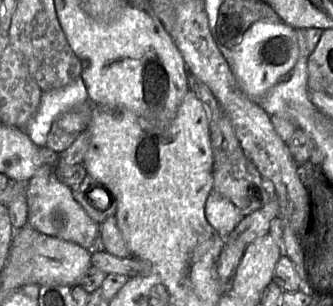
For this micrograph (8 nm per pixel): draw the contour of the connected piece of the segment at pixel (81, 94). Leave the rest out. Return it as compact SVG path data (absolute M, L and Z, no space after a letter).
M82 77L67 86L43 91L39 107L24 131L35 145L44 147L53 122L88 102L89 95Z

